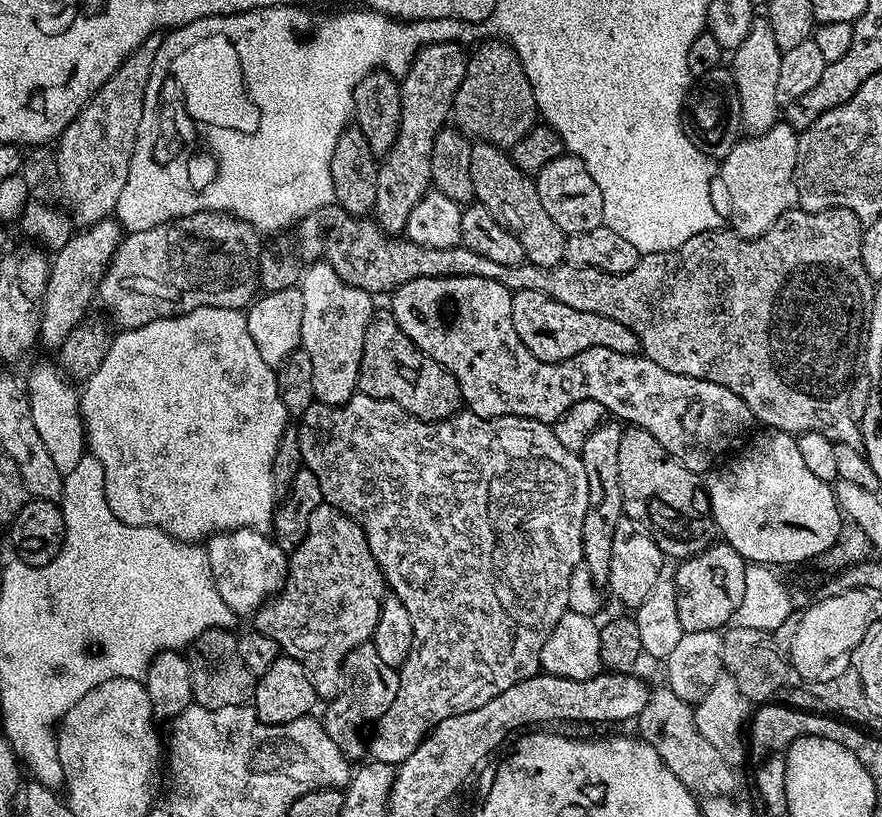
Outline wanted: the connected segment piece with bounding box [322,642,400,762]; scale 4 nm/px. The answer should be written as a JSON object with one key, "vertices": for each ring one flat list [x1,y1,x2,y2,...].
{"vertices":[[371,642,359,644,344,660,342,669,342,683,339,692,327,701,328,708,322,715,322,723,326,734,334,740,336,745,342,750,342,754,349,762,360,762,366,756,366,740,360,731,367,724,376,724,386,710,390,710,390,702,400,689,400,673,395,668,386,666,382,658,378,655,378,650,374,650]]}

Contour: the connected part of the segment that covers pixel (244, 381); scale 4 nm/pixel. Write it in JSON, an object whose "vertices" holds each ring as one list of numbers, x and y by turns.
{"vertices":[[199,308,193,312,183,312,180,316,155,320,146,326,126,328,113,335,110,354,106,354,102,366,98,366,98,371,87,380,80,392,80,413,84,419,87,451,98,458,98,462,102,462,106,502,122,523,139,528,157,528,185,542,204,542,217,532,233,532,239,528,271,533,278,497,270,466,274,462,274,453,278,450,282,434,290,427,290,417,278,394,276,369,262,359,262,354,258,354,258,346,254,346,254,338,250,338,247,315,241,309]]}

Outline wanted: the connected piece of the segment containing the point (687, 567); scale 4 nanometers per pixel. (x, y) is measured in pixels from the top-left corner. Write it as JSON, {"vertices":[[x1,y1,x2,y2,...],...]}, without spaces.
{"vertices":[[716,542,705,552,700,552,697,556,681,559,677,564,680,565,676,568,674,583,676,593,678,594,678,622,682,622,684,633,697,632,698,630,715,632,731,625,737,619,737,612,742,606,743,595,745,593,745,560,728,544]]}

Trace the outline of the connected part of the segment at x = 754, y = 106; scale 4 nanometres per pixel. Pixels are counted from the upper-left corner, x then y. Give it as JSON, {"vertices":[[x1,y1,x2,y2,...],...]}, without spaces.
{"vertices":[[765,18,753,20,750,34,746,34,742,46,735,48,731,56,730,67,734,82,738,86,743,131,755,134,770,130,782,116,782,106,778,102,778,70,782,70,782,53,778,43,774,42,774,31,770,28,770,22]]}

